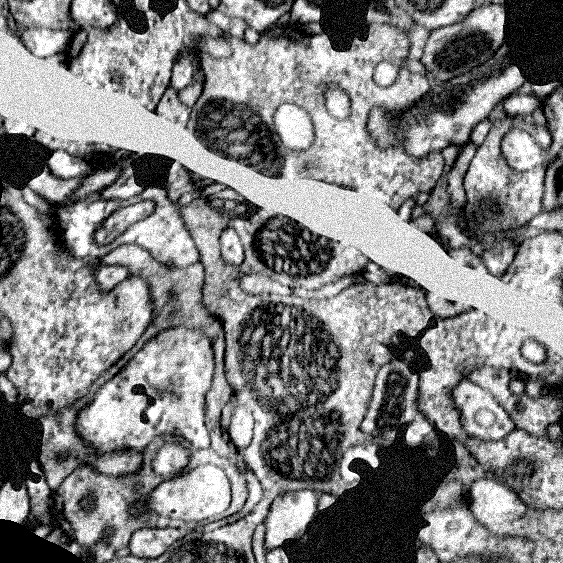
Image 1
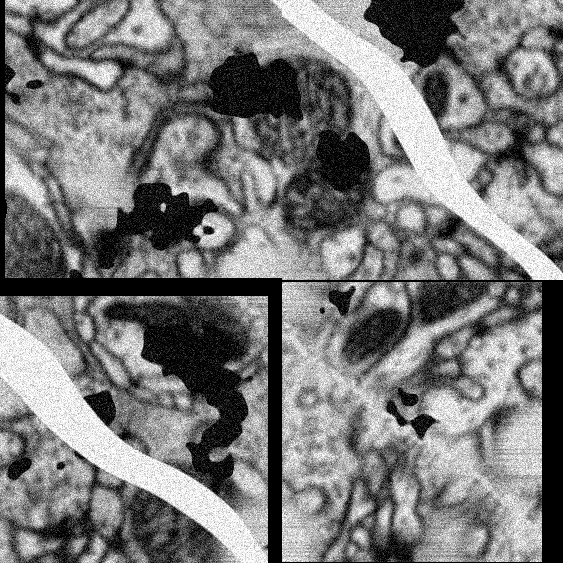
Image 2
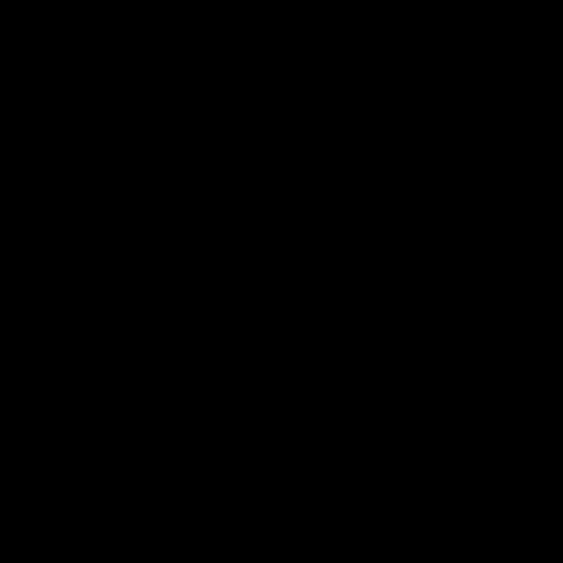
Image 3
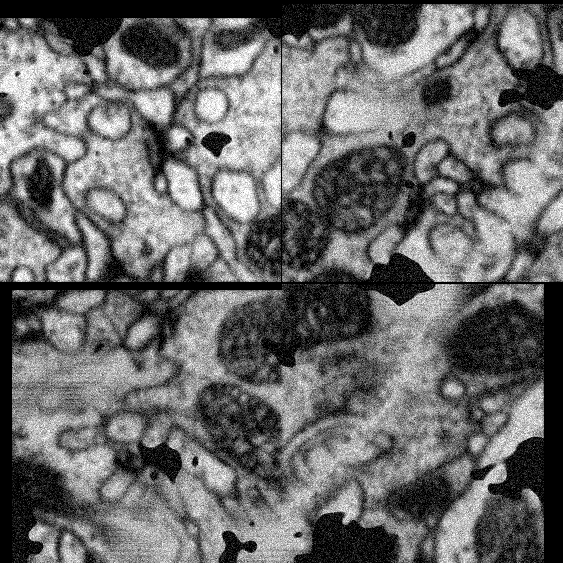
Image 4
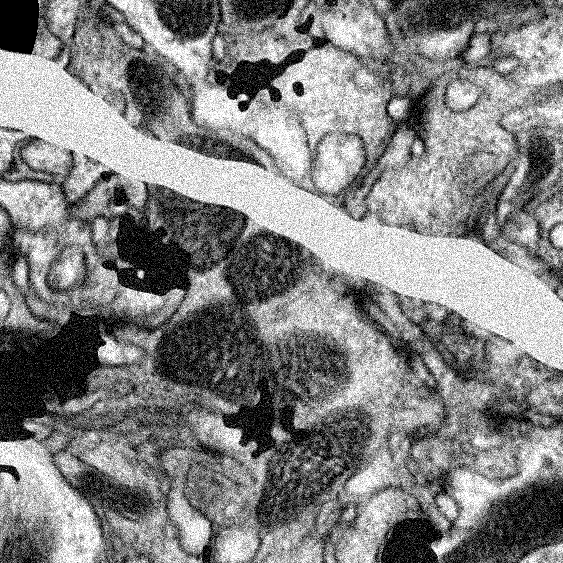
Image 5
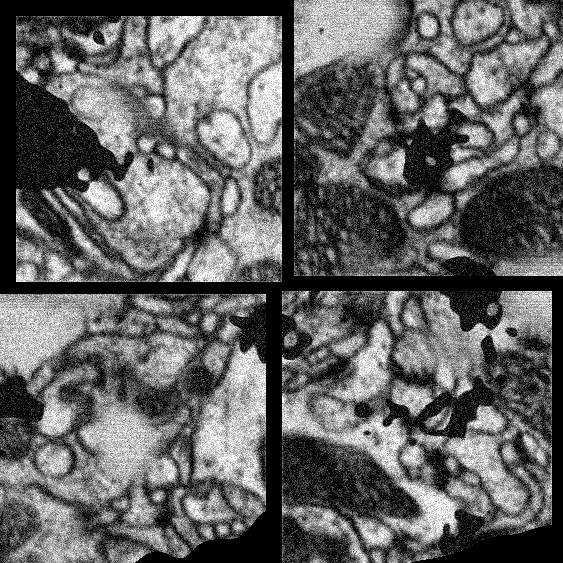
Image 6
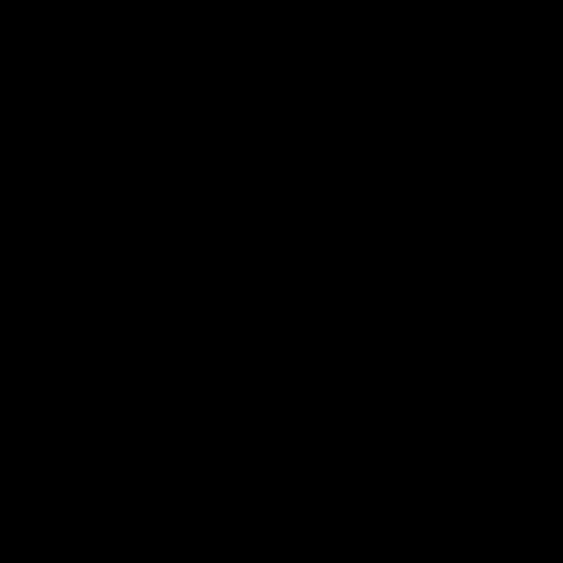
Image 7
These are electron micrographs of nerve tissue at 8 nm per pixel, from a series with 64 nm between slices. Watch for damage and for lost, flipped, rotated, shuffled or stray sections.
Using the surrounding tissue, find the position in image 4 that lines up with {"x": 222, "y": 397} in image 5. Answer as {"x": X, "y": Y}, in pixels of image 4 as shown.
{"x": 313, "y": 357}

